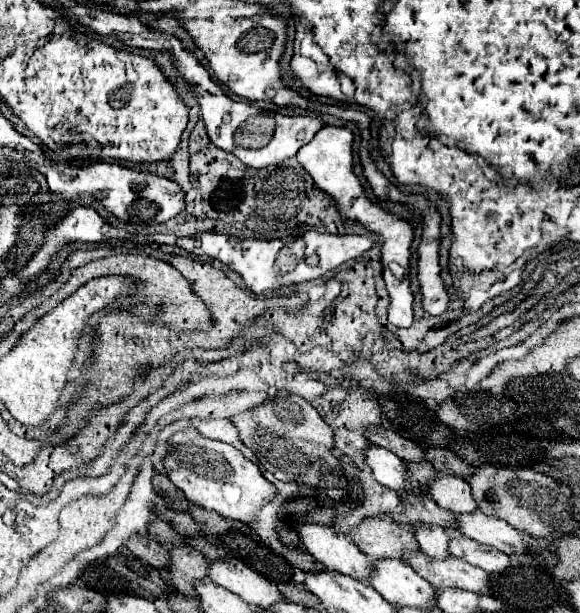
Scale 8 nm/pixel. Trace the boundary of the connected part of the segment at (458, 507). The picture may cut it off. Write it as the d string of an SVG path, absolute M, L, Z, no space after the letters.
M445 474L437 480L437 484L429 484L429 492L443 510L451 510L455 514L473 514L479 508L471 496L469 484L463 478Z

